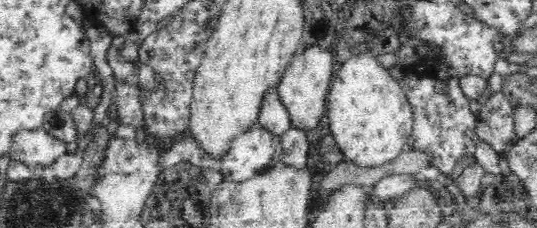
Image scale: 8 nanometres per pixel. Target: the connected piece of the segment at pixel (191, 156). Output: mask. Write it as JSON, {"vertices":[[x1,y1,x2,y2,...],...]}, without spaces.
{"vertices":[[188,135,184,139,177,137,171,141,168,151,163,155,161,166,164,170,164,168,170,168,182,162,209,169,214,173,220,173,222,165,221,158,211,156,206,149,202,149,202,145,198,139,194,139,194,135]]}

